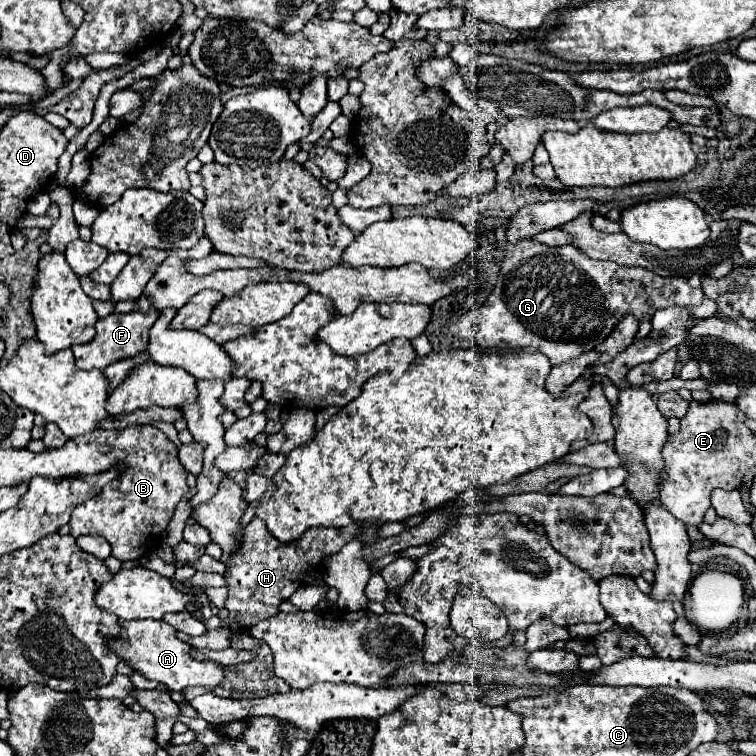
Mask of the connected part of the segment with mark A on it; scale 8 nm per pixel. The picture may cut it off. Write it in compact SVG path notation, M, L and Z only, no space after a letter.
M141 619L141 621L121 621L127 629L127 639L111 641L111 649L125 659L135 671L159 683L191 683L189 687L205 687L207 691L217 689L223 683L223 667L215 661L197 661L191 657L193 647L177 639L177 631L163 619Z

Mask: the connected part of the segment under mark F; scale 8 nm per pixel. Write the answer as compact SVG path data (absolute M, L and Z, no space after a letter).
M149 309L147 313L139 313L139 311L131 311L125 315L107 315L103 319L97 321L95 329L97 335L91 343L87 345L75 345L71 351L75 355L75 363L79 369L105 369L107 365L127 359L127 357L135 357L137 353L143 353L147 349L147 341L149 341L149 329L151 325L157 321L159 311L157 309Z

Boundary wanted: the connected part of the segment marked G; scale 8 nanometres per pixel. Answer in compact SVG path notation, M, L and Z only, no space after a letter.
M499 227L495 231L495 239L497 247L503 251L497 285L493 287L487 301L479 309L469 311L459 325L461 335L473 339L483 349L535 349L547 355L551 365L559 365L595 349L595 345L601 343L611 331L611 315L619 319L631 313L641 321L643 317L649 319L657 309L671 306L696 307L703 299L702 289L691 287L683 277L659 277L657 273L651 273L643 267L623 267L613 261L595 261L573 245L547 247L533 239L509 243L506 227Z

